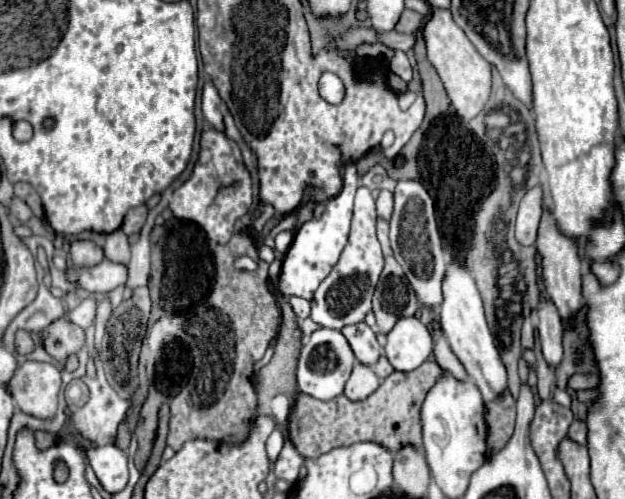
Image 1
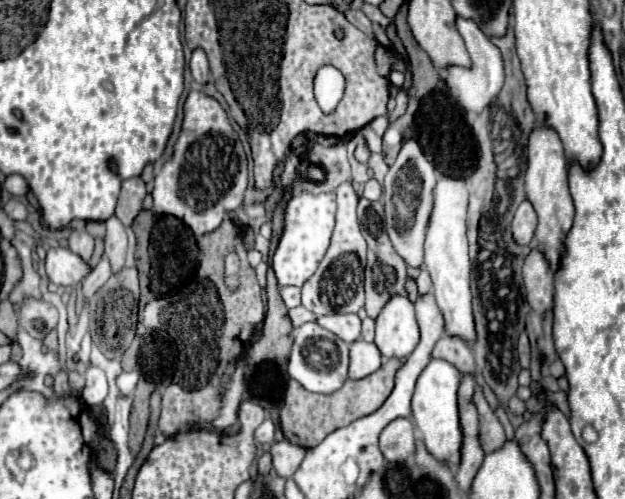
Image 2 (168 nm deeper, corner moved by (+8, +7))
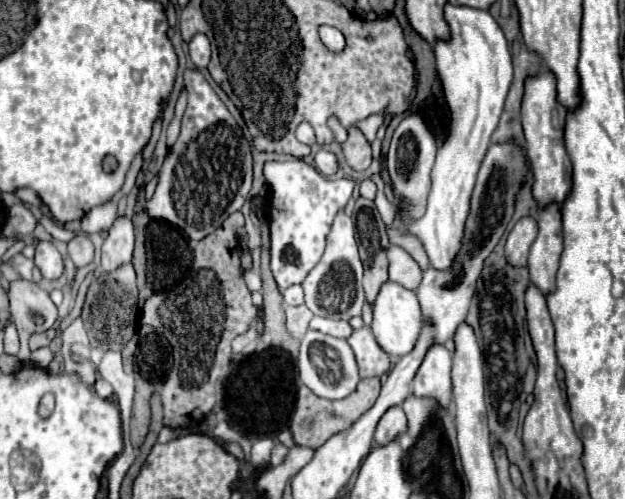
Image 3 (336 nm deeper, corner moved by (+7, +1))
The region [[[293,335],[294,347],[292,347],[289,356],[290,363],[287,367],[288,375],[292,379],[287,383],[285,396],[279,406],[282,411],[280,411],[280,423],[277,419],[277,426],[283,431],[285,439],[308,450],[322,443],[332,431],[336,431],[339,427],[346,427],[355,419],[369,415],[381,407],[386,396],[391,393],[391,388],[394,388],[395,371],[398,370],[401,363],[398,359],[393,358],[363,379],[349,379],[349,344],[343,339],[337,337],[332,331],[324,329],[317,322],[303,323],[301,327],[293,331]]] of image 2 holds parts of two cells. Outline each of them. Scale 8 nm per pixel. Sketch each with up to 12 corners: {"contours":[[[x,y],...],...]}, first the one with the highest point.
{"contours":[[[317,322],[293,331],[288,375],[313,393],[349,379],[349,344]],[[398,359],[330,394],[290,379],[280,423],[307,450],[381,407]]]}

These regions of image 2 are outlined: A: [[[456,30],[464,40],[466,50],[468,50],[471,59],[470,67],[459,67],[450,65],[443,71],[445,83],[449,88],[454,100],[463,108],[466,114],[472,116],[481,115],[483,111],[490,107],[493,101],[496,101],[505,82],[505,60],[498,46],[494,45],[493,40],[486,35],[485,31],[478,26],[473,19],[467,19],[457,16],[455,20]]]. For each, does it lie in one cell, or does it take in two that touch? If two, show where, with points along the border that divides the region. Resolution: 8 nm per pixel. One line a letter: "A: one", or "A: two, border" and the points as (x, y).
A: one

